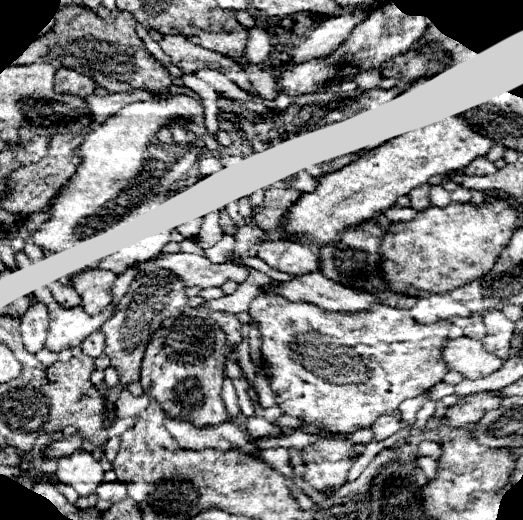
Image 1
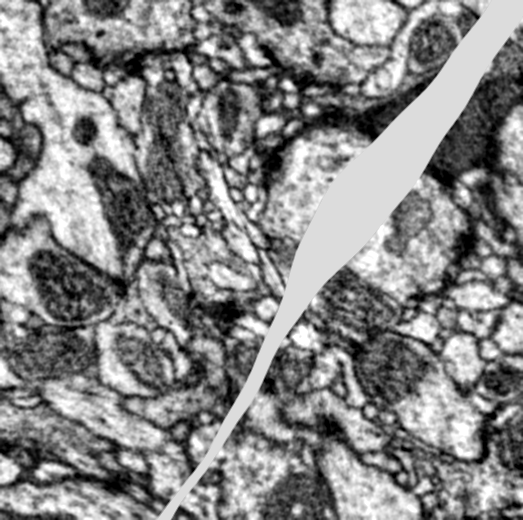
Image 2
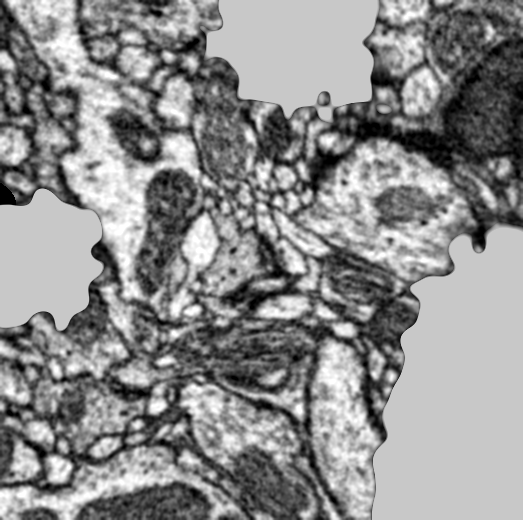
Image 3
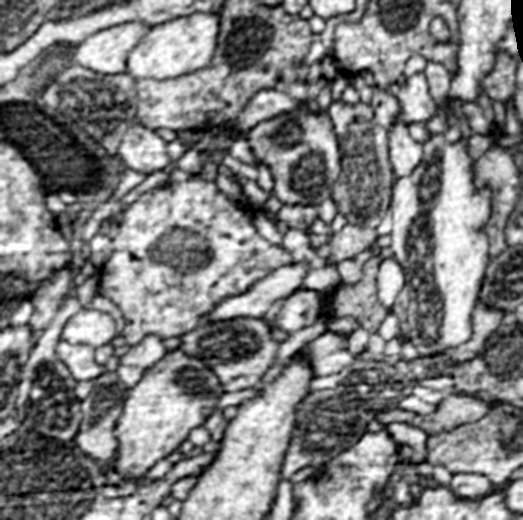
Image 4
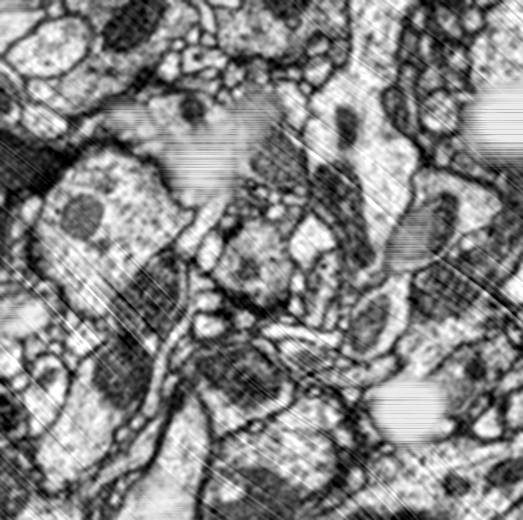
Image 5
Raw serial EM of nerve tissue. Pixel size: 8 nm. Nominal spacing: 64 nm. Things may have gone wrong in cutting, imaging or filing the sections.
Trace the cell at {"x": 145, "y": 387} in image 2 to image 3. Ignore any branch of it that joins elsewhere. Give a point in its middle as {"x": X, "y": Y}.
{"x": 140, "y": 330}

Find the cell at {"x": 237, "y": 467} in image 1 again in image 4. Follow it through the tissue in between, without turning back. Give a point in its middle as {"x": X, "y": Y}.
{"x": 259, "y": 47}

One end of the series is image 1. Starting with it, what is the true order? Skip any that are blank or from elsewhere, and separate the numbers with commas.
1, 4, 3, 5, 2

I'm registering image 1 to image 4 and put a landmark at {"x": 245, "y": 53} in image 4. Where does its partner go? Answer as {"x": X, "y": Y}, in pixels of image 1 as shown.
{"x": 175, "y": 491}

